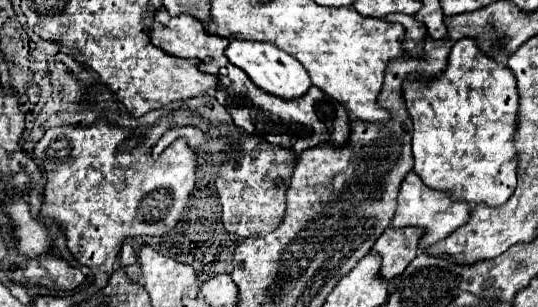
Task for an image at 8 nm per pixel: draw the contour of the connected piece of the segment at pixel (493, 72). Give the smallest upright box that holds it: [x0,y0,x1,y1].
[403,38,519,206]

